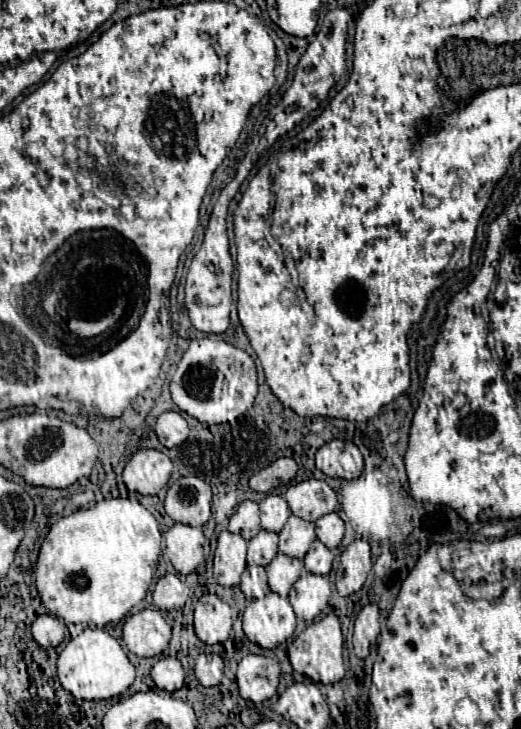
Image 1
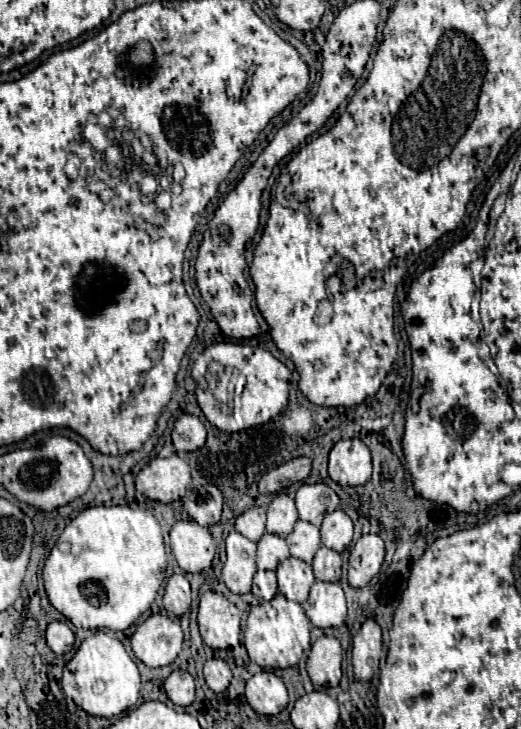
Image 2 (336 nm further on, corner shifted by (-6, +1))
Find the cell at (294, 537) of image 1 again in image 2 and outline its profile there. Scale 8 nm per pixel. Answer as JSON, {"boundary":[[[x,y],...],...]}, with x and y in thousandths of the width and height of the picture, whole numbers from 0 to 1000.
{"boundary":[[[572,713],[564,727],[553,733],[549,746],[557,749],[557,760],[583,771],[599,771],[607,754],[614,752],[614,724]]]}

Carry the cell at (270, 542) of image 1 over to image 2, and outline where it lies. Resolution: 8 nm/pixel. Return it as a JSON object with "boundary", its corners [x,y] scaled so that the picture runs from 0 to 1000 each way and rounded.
{"boundary":[[[507,733],[495,741],[495,763],[491,763],[495,779],[503,779],[503,782],[526,782],[553,763],[557,763],[553,746],[537,735],[530,735],[530,733]]]}

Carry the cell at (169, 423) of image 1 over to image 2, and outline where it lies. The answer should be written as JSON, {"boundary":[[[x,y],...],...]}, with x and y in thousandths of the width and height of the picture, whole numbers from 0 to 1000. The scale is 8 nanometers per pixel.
{"boundary":[[[349,568],[334,579],[330,606],[334,606],[338,620],[372,620],[388,615],[395,606],[395,587],[376,571]]]}

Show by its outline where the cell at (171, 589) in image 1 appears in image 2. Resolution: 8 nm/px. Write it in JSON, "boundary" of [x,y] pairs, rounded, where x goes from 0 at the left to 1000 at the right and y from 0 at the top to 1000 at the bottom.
{"boundary":[[[326,790],[315,809],[315,834],[334,845],[349,845],[365,837],[365,798],[357,796],[357,790]]]}

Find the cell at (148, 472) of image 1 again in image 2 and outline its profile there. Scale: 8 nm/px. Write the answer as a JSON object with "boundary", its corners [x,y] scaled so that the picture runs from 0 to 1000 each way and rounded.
{"boundary":[[[330,623],[322,628],[299,626],[296,631],[288,631],[261,653],[261,667],[273,678],[280,678],[288,686],[303,686],[303,689],[334,689],[353,683],[357,669],[365,664],[365,639],[357,631],[349,631],[342,623]]]}

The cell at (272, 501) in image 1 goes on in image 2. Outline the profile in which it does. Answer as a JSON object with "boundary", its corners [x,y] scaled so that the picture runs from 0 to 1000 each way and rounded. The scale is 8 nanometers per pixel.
{"boundary":[[[534,678],[514,694],[511,730],[549,738],[560,730],[568,713],[572,713],[572,702],[568,702],[564,683],[557,683],[553,678]]]}

